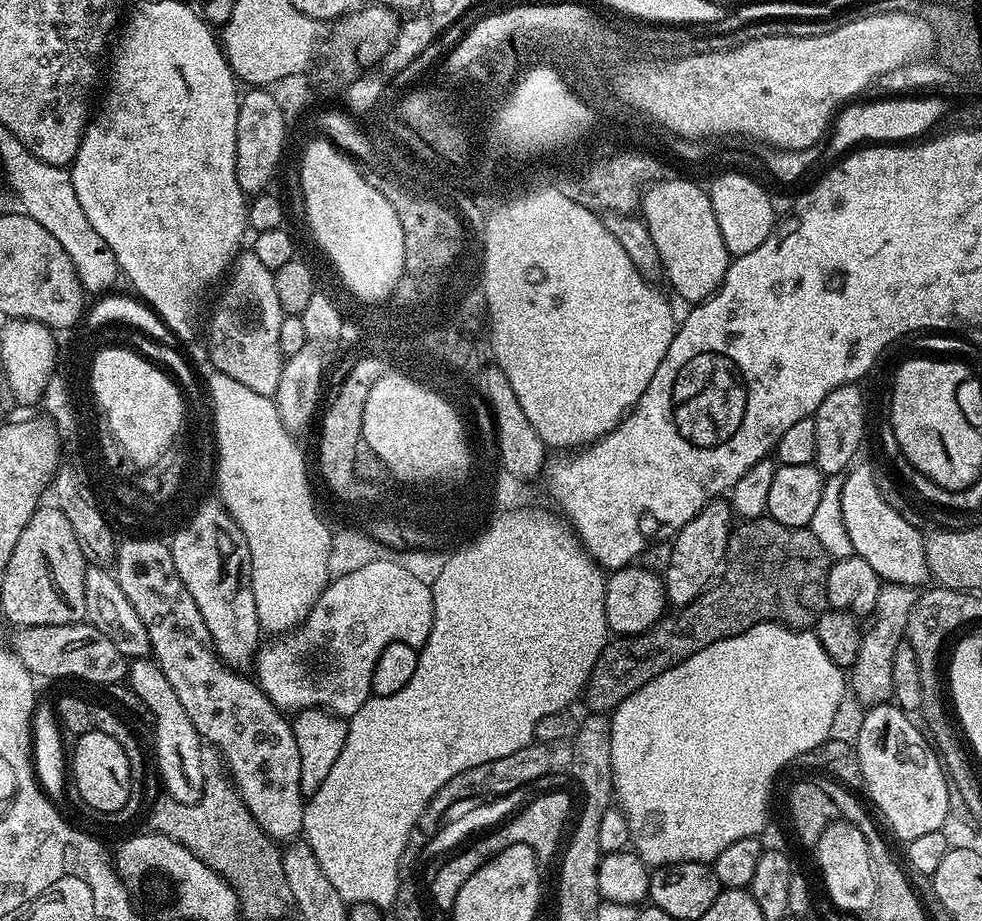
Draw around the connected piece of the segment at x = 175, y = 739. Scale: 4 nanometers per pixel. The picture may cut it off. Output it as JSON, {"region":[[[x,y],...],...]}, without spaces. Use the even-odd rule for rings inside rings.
{"region":[[[178,696],[172,700],[145,700],[143,703],[148,712],[155,714],[154,718],[154,746],[156,748],[156,764],[161,778],[164,780],[165,793],[184,805],[193,805],[202,798],[206,777],[202,764],[202,747],[197,728],[190,721],[190,716],[182,707]]]}

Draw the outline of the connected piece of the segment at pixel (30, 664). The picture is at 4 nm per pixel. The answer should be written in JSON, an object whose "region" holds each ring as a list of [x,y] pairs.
{"region":[[[81,622],[66,626],[38,626],[19,629],[14,651],[33,677],[77,676],[88,684],[116,684],[128,674],[129,661],[114,642],[92,624]]]}

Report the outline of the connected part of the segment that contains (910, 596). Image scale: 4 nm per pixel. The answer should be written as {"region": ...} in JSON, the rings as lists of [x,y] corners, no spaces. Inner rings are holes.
{"region":[[[881,583],[880,593],[874,608],[866,617],[866,627],[860,633],[858,658],[850,669],[850,692],[864,703],[864,706],[886,704],[892,700],[892,667],[894,650],[905,643],[908,619],[918,599],[917,589],[906,584]]]}

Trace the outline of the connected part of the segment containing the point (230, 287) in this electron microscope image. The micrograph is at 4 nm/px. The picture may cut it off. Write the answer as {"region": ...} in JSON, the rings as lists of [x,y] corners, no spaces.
{"region":[[[251,250],[241,251],[227,273],[228,285],[220,292],[216,300],[216,309],[212,312],[212,329],[208,332],[208,356],[212,359],[215,371],[222,376],[234,378],[234,382],[242,382],[242,386],[250,386],[263,396],[273,397],[278,390],[278,382],[282,377],[286,361],[284,351],[280,348],[280,335],[285,313],[278,302],[278,290],[274,290],[273,269],[262,266]]]}

